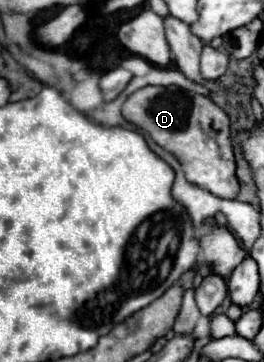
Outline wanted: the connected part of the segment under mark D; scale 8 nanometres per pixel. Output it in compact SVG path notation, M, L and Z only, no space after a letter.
M148 85L148 87L142 87L136 93L132 93L122 107L124 107L122 115L128 123L146 131L162 149L166 149L180 161L182 171L190 183L194 183L222 199L234 199L238 195L240 187L238 187L238 179L236 179L236 163L234 163L234 151L232 151L232 143L230 143L228 117L210 97L194 93L194 91L184 91L174 85L172 87Z

